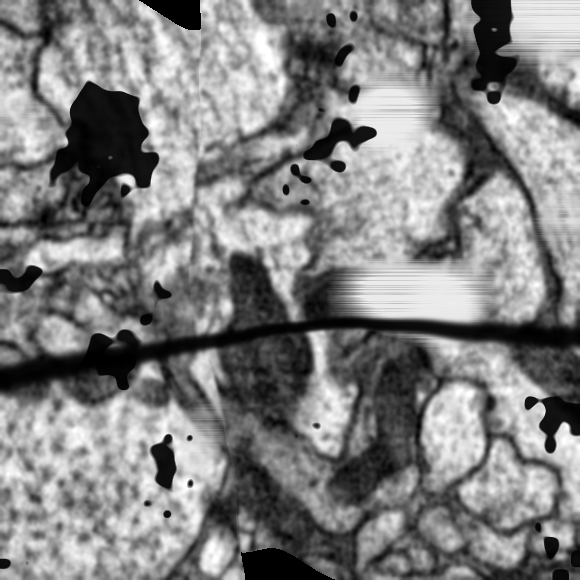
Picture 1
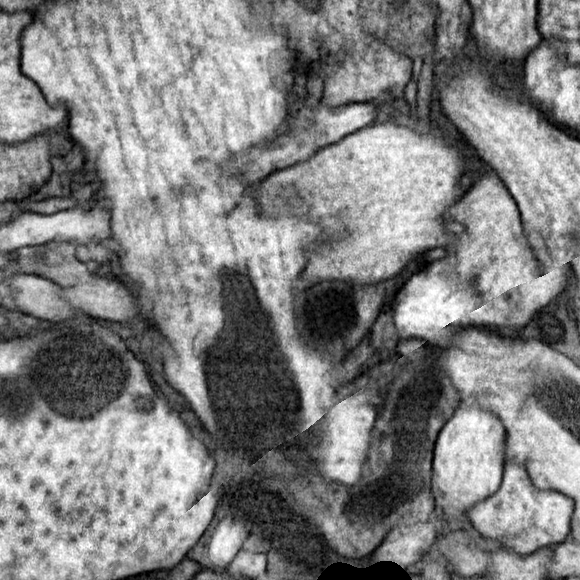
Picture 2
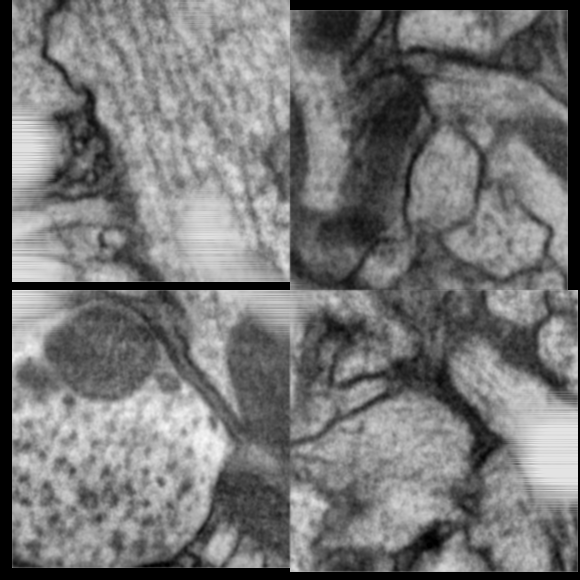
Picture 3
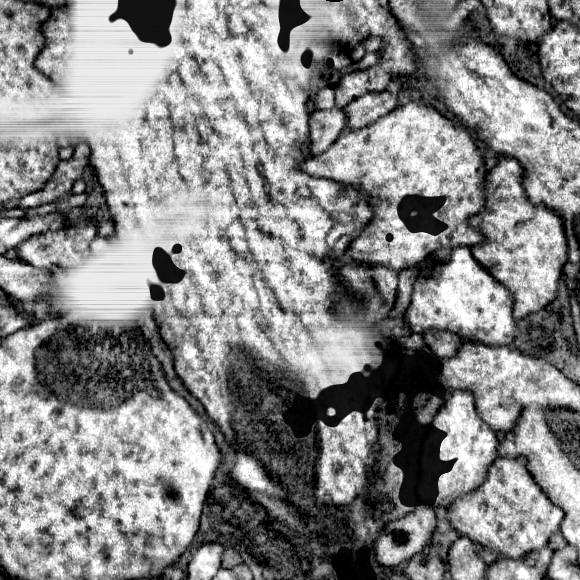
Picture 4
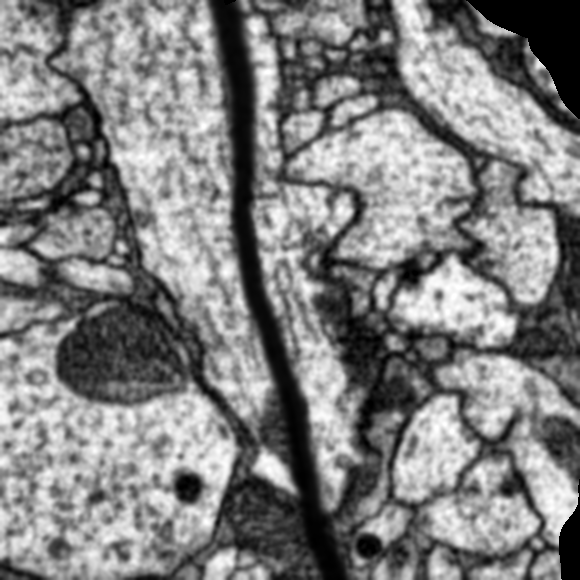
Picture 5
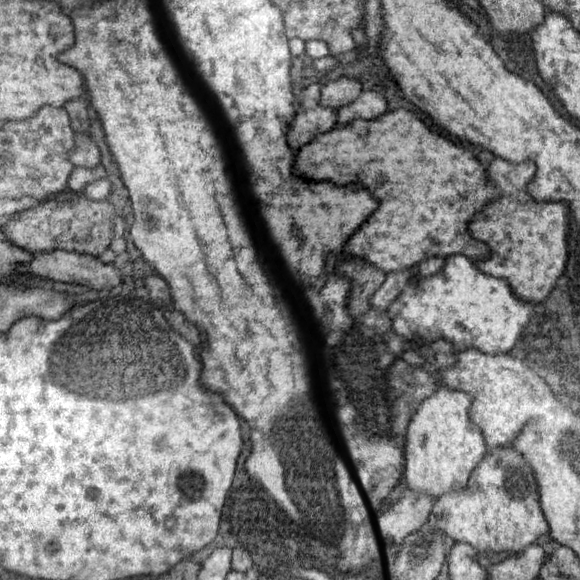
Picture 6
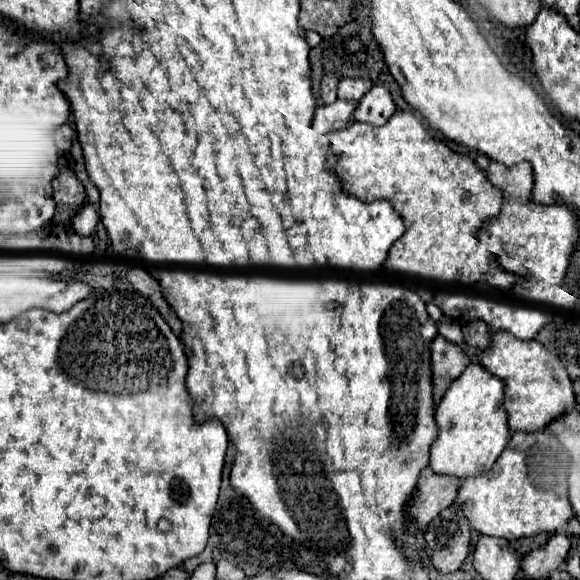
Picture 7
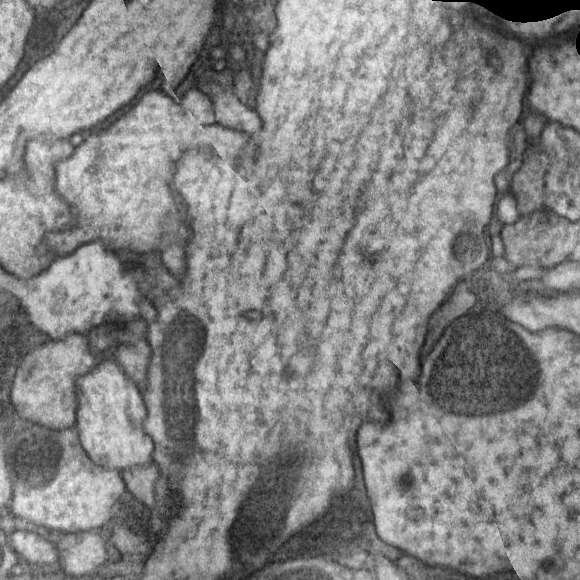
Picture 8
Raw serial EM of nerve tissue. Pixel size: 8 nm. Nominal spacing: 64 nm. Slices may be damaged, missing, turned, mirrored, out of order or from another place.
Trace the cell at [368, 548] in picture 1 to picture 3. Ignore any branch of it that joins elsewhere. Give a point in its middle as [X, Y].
[388, 262]

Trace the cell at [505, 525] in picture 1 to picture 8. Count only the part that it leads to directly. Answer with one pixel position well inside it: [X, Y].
[54, 483]

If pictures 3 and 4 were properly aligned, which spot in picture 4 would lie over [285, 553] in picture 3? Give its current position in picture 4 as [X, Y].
[273, 566]

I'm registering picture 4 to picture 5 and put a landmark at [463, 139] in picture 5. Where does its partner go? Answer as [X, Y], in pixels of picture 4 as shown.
[480, 135]

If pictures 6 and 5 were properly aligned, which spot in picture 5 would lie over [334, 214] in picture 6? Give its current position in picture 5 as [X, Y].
[328, 212]

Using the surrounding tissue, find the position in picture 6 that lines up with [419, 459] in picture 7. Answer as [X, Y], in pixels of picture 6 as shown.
[396, 470]

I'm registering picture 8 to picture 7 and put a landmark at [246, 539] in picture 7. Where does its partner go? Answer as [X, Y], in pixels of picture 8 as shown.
[336, 526]

